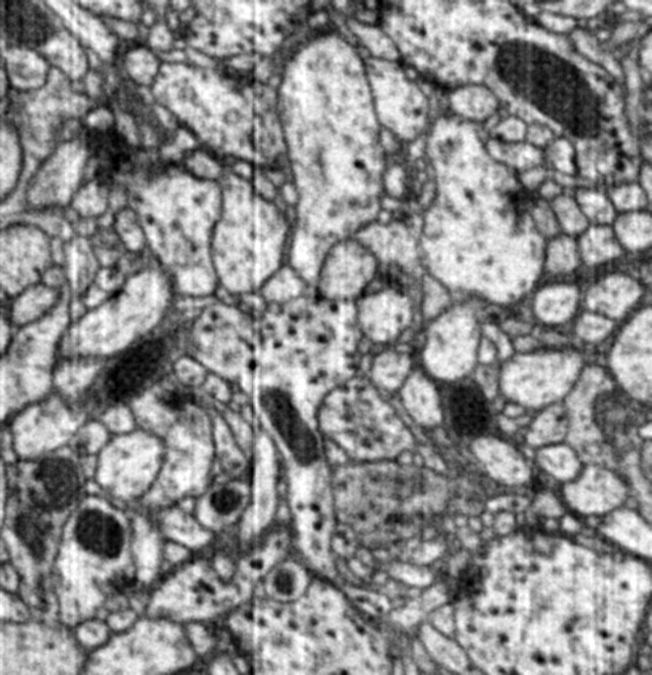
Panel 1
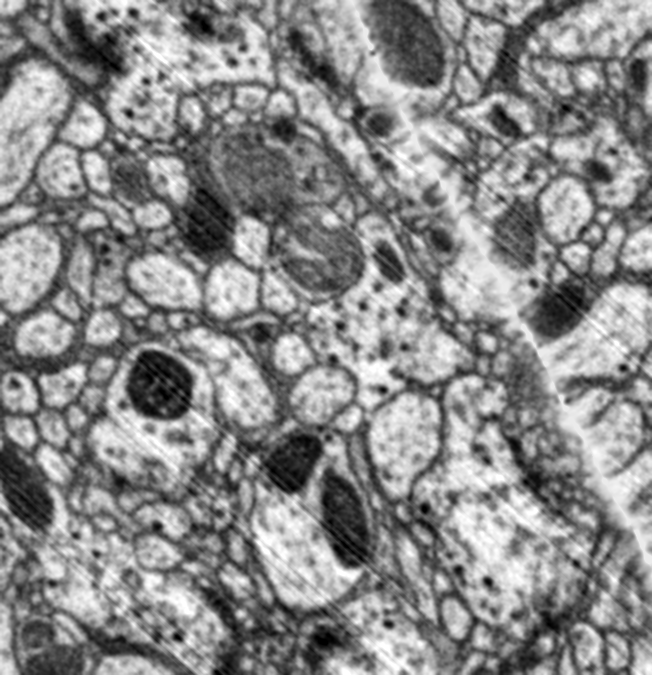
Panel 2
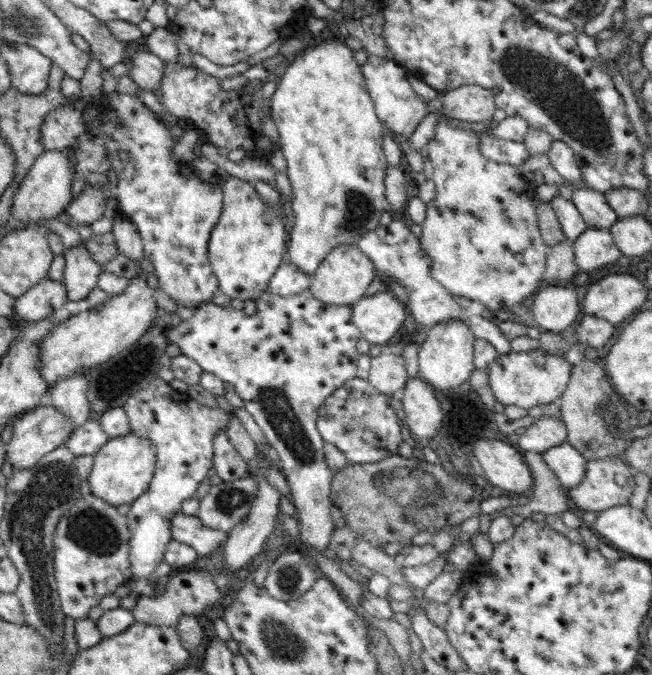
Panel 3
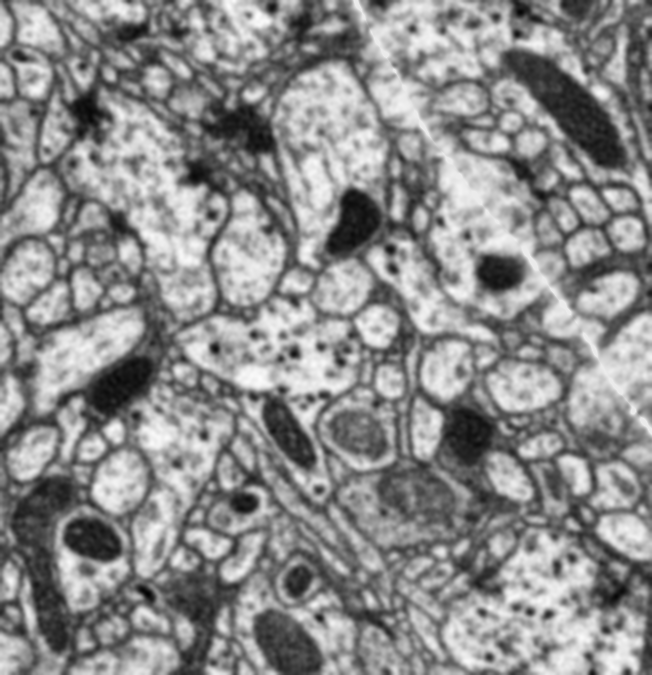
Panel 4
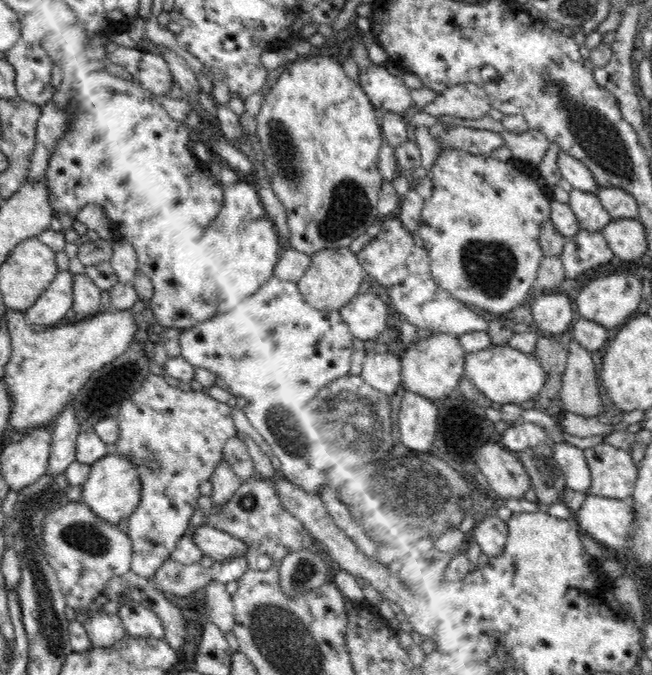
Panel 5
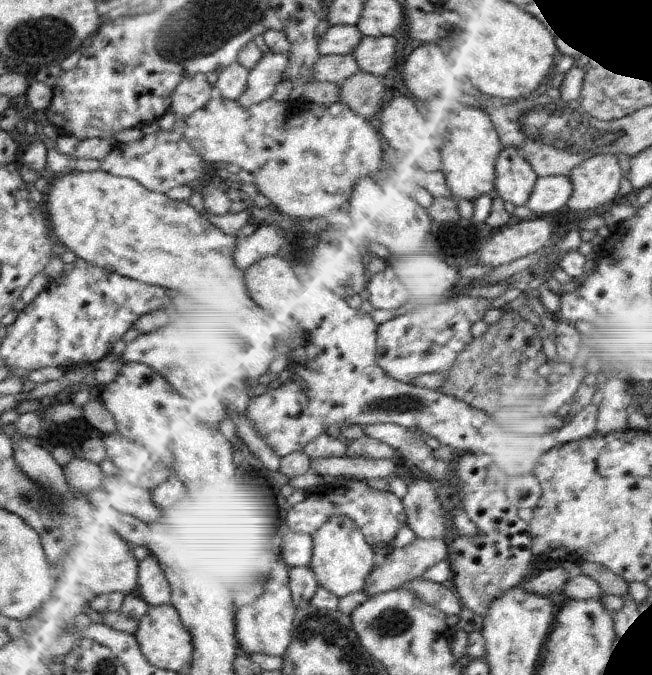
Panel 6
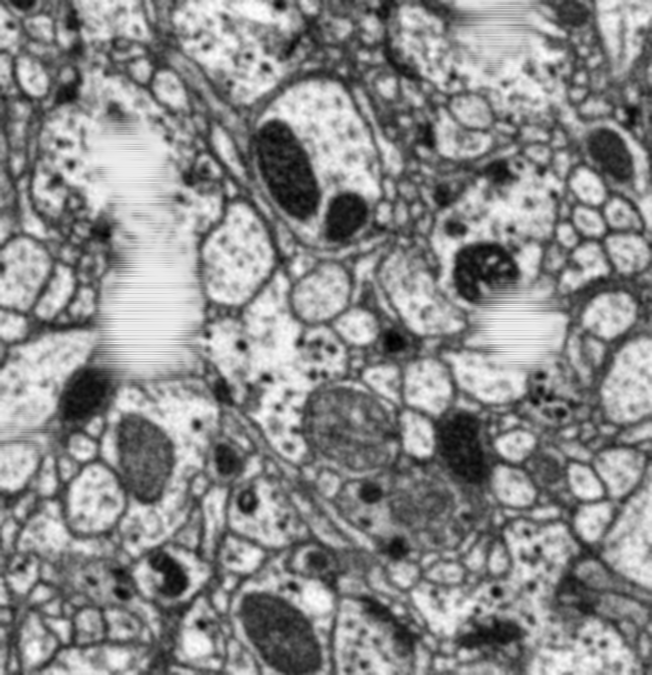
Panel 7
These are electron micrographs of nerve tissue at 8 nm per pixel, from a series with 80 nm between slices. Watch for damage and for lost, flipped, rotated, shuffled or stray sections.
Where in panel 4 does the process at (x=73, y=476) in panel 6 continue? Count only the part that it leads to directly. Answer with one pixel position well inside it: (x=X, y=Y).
(x=92, y=216)

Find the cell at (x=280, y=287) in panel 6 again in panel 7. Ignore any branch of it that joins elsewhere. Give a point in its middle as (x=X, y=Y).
(x=323, y=296)

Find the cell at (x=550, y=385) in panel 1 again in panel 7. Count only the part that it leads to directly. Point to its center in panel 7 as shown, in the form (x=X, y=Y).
(x=495, y=378)

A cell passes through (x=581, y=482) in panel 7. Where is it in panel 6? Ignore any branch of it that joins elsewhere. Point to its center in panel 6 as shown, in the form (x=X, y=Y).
(x=550, y=193)

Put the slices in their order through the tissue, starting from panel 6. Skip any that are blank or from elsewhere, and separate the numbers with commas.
6, 1, 3, 4, 5, 2, 7

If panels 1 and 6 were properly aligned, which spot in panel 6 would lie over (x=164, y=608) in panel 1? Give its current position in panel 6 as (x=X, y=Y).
(x=485, y=607)

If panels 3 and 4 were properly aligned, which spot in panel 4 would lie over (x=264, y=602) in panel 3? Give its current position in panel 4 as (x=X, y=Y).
(x=268, y=608)

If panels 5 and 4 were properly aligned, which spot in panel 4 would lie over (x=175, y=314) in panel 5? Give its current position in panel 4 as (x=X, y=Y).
(x=176, y=315)

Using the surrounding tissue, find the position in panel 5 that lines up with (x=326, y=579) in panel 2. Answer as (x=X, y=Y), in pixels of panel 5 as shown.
(x=295, y=100)

